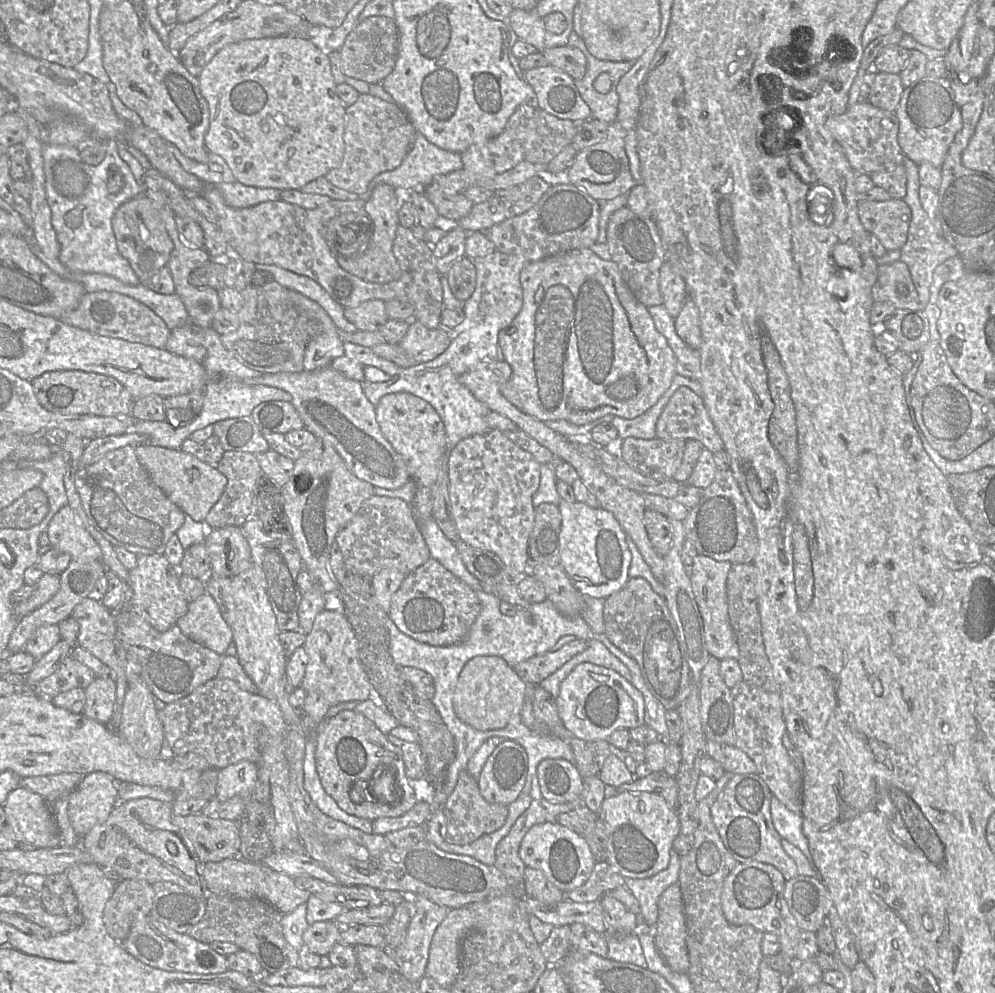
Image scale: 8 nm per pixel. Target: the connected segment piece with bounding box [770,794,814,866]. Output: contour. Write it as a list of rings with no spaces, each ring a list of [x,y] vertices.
[[[771,794],[771,819],[778,834],[798,847],[814,866],[808,840],[802,831],[802,815],[789,810],[776,796]]]

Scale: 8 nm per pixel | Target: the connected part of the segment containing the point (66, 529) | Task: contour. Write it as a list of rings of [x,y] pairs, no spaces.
[[[69,505],[63,506],[53,516],[46,530],[50,544],[77,561],[101,560],[98,543],[80,523]]]

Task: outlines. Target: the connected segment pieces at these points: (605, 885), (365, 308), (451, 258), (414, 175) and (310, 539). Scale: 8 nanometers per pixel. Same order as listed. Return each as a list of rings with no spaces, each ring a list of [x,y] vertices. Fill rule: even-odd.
[[[596,862],[589,879],[581,887],[564,893],[564,900],[594,902],[612,890],[625,886],[625,878],[612,870],[607,862]]]
[[[368,300],[354,308],[345,308],[345,318],[354,324],[357,330],[376,332],[388,320],[386,304],[382,300]]]
[[[457,225],[433,246],[435,265],[441,276],[447,276],[451,266],[465,256],[467,234]]]
[[[416,131],[414,144],[401,165],[392,171],[383,172],[375,177],[369,183],[367,191],[363,195],[359,196],[359,198],[367,202],[376,186],[381,184],[390,185],[405,195],[427,187],[432,183],[436,176],[449,174],[456,170],[460,170],[462,167],[463,162],[459,153],[439,148],[429,142],[422,133]]]
[[[317,438],[315,444],[294,461],[290,479],[282,487],[291,539],[304,568],[326,594],[337,592],[339,587],[329,567],[335,538],[356,515],[363,502],[374,495],[374,488],[370,483],[358,479],[334,447],[321,438]]]

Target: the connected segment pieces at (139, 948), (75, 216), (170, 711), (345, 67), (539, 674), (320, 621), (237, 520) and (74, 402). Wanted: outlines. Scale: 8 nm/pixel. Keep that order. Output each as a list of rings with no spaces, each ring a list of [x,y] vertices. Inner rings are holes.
[[[150,914],[136,919],[127,938],[121,943],[133,957],[154,968],[197,974],[217,974],[229,970],[227,956],[217,953],[209,944],[200,942],[187,933],[178,933],[164,926]]]
[[[95,139],[89,145],[97,142],[103,142],[106,146],[105,158],[97,166],[84,163],[80,156],[80,150],[72,146],[44,144],[42,149],[46,198],[51,210],[51,223],[60,244],[59,261],[66,268],[75,272],[99,273],[114,277],[124,284],[136,286],[140,284],[139,278],[128,260],[118,251],[112,220],[116,211],[123,204],[144,194],[144,186],[135,179],[129,165],[121,159],[118,152],[118,141],[99,141]],[[120,182],[123,182],[123,186],[119,191],[114,192],[114,188],[116,185],[120,185]]]
[[[215,677],[207,681],[189,695],[166,704],[164,709],[158,711],[158,716],[163,725],[165,740],[168,742],[174,756],[195,753],[204,757],[210,768],[215,769],[222,769],[242,760],[257,764],[260,759],[257,740],[260,726],[276,731],[278,734],[283,735],[284,739],[287,734],[287,726],[276,701],[269,700],[260,693],[252,694],[242,690],[234,680],[227,678]]]
[[[383,15],[367,17],[357,23],[339,49],[341,68],[347,77],[376,84],[395,68],[399,55],[399,30],[396,21]]]
[[[576,639],[555,652],[547,652],[522,661],[515,665],[513,670],[526,685],[538,685],[586,647],[587,641]]]
[[[322,610],[316,616],[311,631],[306,634],[304,648],[308,664],[301,686],[306,692],[319,692],[330,707],[342,702],[362,702],[374,696],[360,662],[358,641],[342,611]]]
[[[224,451],[216,469],[226,477],[227,485],[219,500],[208,512],[205,522],[212,529],[241,527],[247,519],[257,514],[257,482],[263,473],[256,455],[249,452]]]
[[[57,370],[41,374],[32,381],[40,405],[48,411],[64,415],[128,416],[134,398],[118,380],[104,374],[81,370]]]

